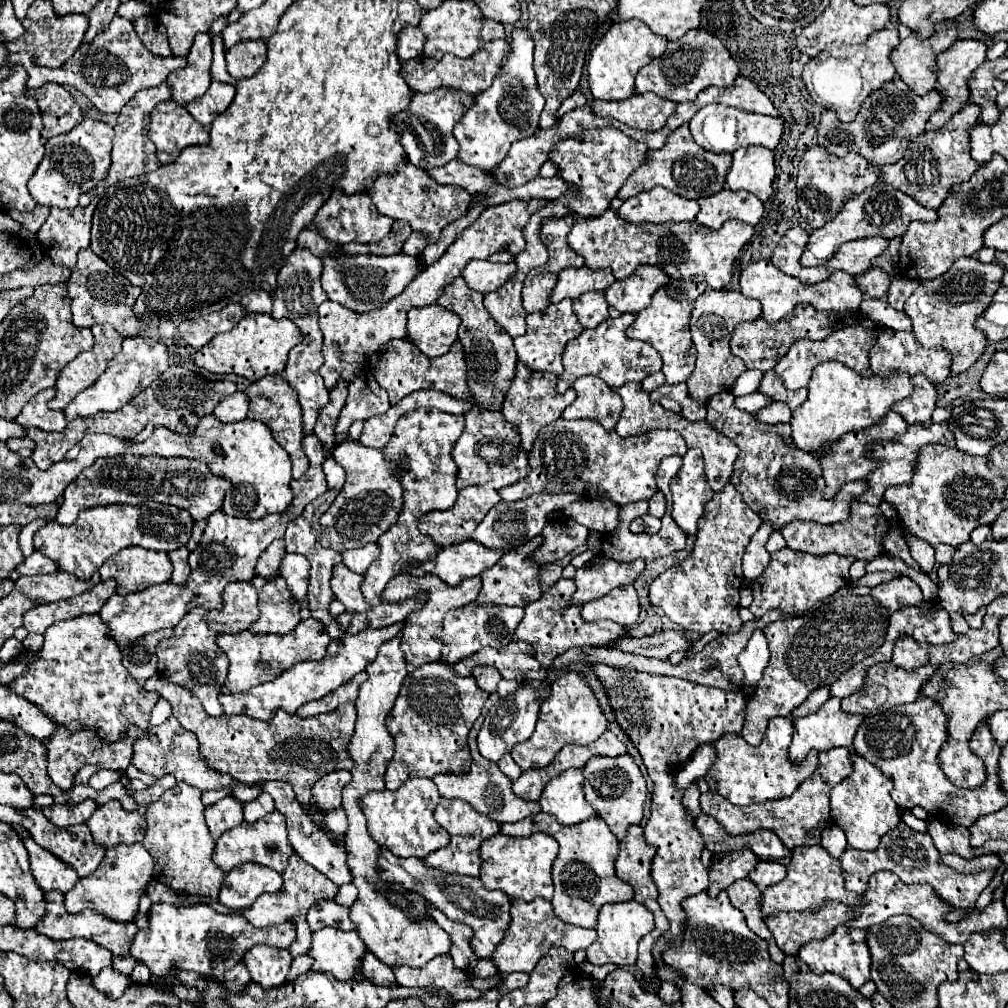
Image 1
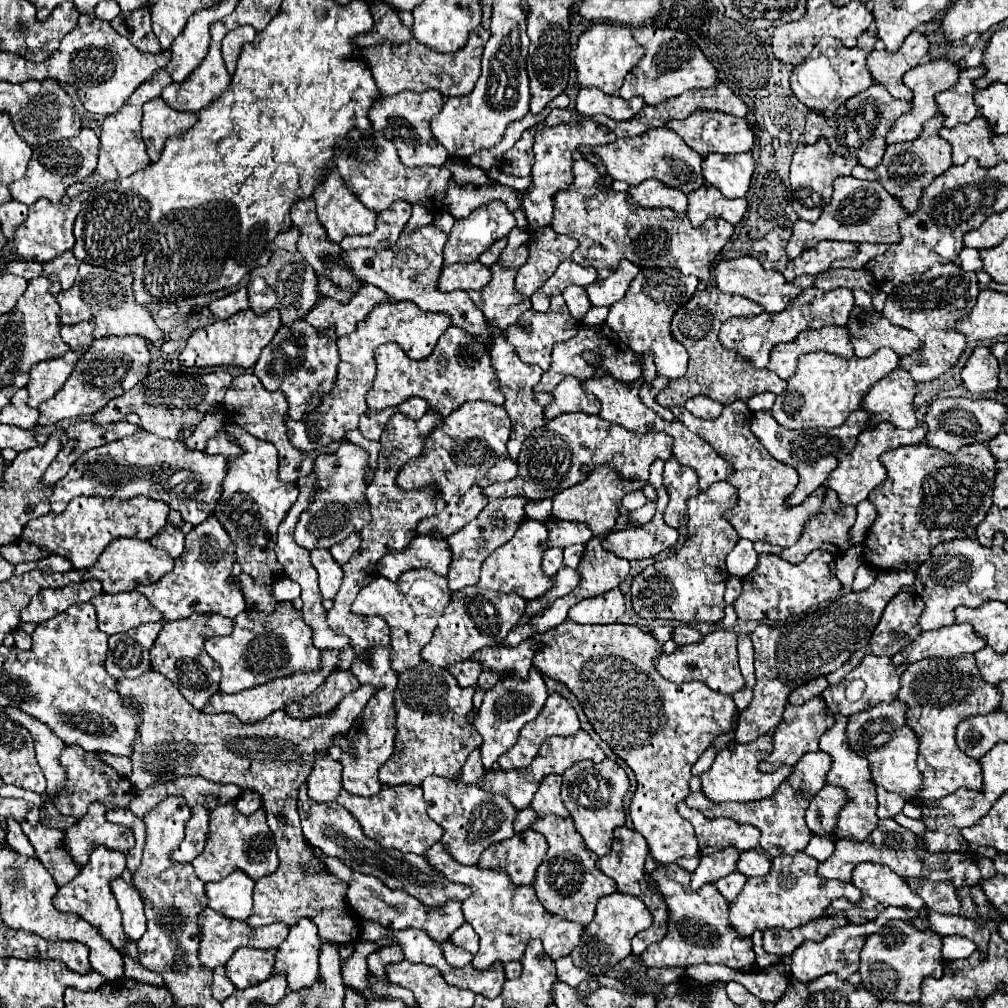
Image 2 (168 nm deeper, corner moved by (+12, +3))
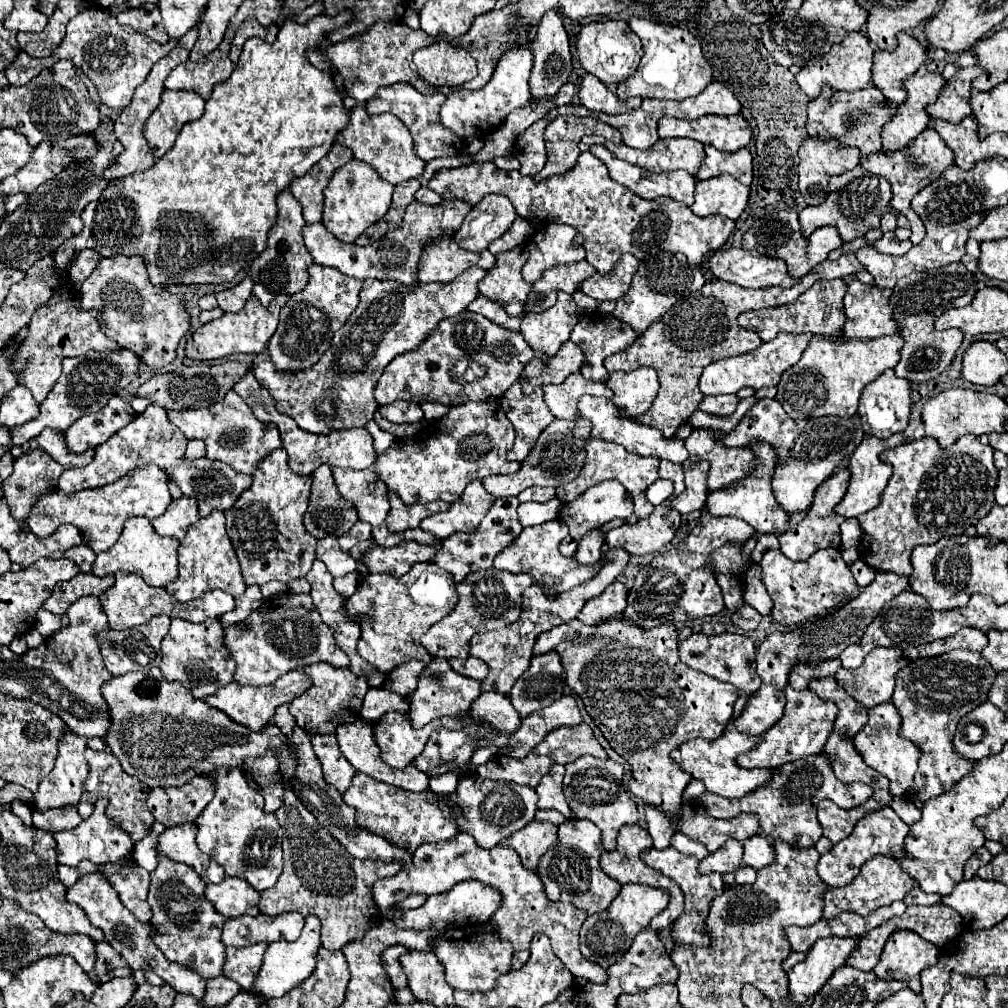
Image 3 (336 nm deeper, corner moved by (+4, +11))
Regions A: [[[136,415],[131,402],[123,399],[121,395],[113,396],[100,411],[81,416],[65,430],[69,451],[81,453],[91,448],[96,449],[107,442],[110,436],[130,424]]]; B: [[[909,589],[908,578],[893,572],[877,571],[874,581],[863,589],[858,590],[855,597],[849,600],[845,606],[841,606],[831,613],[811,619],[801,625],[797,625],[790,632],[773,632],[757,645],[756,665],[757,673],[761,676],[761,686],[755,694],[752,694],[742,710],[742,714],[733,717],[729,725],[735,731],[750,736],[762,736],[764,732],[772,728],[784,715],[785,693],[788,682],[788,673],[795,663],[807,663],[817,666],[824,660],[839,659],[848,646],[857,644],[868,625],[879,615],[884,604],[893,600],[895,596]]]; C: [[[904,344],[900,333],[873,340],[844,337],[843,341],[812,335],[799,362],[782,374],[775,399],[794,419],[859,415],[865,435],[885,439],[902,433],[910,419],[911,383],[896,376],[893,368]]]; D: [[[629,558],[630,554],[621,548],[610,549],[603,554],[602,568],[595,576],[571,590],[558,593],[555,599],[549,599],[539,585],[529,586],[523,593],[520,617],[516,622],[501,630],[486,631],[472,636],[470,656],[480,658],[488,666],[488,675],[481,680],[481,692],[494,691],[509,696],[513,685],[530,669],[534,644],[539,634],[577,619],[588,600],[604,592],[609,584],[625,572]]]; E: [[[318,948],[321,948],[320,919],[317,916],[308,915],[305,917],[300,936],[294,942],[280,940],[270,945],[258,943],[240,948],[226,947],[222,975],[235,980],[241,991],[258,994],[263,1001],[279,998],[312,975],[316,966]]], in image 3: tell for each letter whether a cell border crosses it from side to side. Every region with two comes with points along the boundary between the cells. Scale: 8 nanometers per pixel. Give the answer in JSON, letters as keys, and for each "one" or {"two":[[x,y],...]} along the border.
{"A":"one","B":"one","C":{"two":[[892,369],[888,368],[885,370],[863,389],[858,399],[857,414]]},"D":"one","E":{"two":[[268,945],[264,950],[262,962],[254,982],[246,990]]}}

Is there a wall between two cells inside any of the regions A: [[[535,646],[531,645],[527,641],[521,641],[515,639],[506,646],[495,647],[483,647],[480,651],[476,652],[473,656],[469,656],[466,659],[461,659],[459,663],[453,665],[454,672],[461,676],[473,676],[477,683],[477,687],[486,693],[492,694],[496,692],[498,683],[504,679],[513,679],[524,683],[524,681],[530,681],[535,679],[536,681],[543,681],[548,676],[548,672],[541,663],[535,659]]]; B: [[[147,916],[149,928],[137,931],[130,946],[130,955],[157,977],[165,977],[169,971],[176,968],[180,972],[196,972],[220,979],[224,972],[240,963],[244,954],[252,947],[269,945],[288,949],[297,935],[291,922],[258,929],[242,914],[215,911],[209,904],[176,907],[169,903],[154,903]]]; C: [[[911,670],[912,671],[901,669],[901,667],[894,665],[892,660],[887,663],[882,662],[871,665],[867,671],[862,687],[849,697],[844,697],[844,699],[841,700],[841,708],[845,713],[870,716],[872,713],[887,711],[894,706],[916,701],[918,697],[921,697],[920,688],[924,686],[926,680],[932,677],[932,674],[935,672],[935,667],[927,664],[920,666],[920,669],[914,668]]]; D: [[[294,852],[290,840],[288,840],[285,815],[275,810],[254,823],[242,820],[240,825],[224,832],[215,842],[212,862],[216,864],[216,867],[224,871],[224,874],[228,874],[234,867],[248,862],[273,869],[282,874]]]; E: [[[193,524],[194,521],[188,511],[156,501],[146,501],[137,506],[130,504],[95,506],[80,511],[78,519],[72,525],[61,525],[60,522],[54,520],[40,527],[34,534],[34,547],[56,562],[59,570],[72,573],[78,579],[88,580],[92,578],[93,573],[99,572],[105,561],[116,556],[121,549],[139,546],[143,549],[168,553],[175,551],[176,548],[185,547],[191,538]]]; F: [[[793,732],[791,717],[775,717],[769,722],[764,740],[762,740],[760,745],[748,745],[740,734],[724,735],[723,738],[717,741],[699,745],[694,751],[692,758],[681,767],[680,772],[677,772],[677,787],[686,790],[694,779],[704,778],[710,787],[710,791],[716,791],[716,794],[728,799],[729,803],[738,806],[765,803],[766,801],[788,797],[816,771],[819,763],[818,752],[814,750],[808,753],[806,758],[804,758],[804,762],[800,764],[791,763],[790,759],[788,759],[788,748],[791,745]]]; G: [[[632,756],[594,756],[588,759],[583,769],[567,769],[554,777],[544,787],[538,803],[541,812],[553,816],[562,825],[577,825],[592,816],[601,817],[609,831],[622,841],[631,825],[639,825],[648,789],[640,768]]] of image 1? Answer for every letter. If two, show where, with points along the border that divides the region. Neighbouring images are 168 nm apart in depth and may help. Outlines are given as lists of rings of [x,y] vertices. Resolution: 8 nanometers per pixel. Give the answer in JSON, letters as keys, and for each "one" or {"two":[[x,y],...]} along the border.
{"A":{"two":[[471,675],[470,672],[478,664],[490,664],[502,677]]},"B":"one","C":"one","D":"one","E":"one","F":{"two":[[713,742],[716,758],[703,777]]},"G":{"two":[[581,770],[584,798],[596,815]]}}

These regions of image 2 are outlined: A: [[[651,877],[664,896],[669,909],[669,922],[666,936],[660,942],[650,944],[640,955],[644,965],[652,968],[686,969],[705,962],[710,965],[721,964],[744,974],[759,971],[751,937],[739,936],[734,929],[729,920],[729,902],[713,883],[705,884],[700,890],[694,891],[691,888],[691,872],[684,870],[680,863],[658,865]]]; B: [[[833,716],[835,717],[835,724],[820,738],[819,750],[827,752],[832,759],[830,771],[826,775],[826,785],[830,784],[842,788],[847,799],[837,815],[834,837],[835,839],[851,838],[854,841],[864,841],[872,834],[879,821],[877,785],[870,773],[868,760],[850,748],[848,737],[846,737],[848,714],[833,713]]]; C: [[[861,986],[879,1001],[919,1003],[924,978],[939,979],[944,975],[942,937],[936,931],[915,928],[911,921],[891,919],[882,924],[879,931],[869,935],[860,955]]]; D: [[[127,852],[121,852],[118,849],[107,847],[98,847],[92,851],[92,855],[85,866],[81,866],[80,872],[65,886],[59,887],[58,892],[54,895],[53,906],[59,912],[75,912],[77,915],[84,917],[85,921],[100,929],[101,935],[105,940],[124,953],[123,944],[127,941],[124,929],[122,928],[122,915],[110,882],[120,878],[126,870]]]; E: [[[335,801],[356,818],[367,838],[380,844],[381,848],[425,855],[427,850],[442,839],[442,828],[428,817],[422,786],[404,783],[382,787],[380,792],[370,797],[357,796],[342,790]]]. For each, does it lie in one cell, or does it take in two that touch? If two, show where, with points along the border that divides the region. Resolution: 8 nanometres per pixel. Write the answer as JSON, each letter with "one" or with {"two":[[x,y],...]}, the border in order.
{"A":"one","B":"one","C":"one","D":"one","E":"one"}

